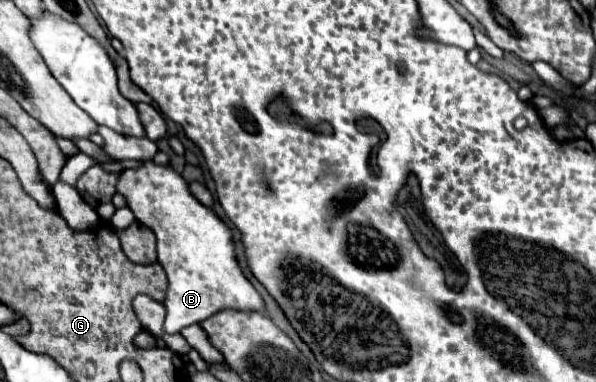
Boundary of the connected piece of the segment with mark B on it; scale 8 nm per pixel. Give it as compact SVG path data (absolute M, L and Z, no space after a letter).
M142 160L140 166L118 174L118 194L124 196L136 222L156 234L158 262L168 276L164 300L168 312L164 322L166 334L176 334L226 308L264 310L260 294L246 280L236 262L228 226L190 194L188 182L172 166L158 166L154 160Z

